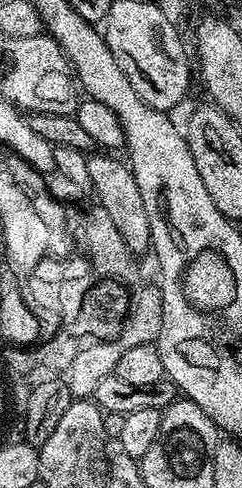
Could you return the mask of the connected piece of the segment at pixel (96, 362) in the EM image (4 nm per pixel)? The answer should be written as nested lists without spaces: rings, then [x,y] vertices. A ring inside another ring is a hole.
[[[139,283],[130,293],[130,320],[126,324],[125,335],[118,343],[106,344],[102,346],[98,342],[90,342],[83,346],[76,358],[73,358],[72,364],[64,372],[64,379],[71,397],[90,398],[94,391],[104,378],[114,375],[116,362],[120,362],[120,357],[125,352],[135,346],[144,346],[145,344],[155,343],[160,334],[162,325],[162,315],[164,314],[164,298],[162,289],[157,283],[144,284]]]

